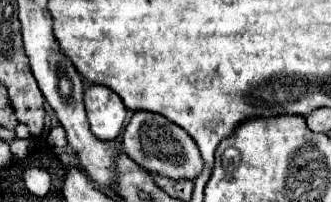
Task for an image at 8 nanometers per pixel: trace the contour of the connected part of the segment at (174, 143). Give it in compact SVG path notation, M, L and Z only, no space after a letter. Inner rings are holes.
M135 111L123 133L123 149L143 169L173 181L185 181L185 179L195 181L203 171L203 159L199 147L181 127L175 127L175 123L163 119L163 115Z

